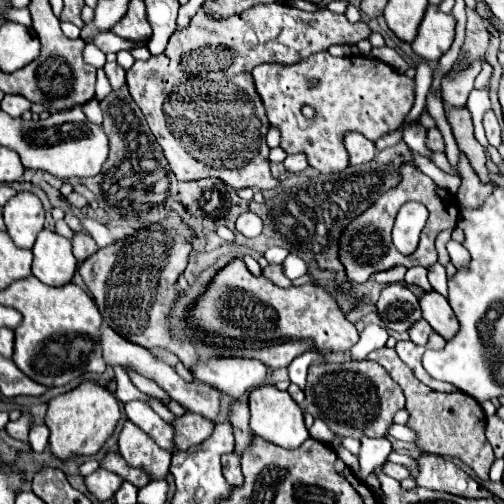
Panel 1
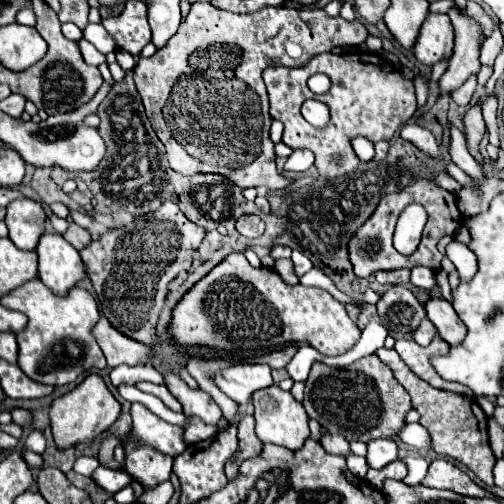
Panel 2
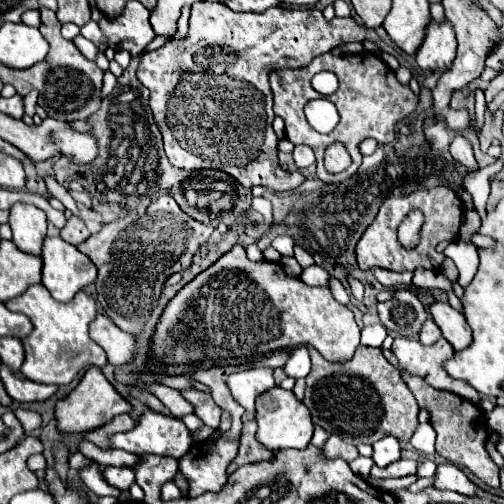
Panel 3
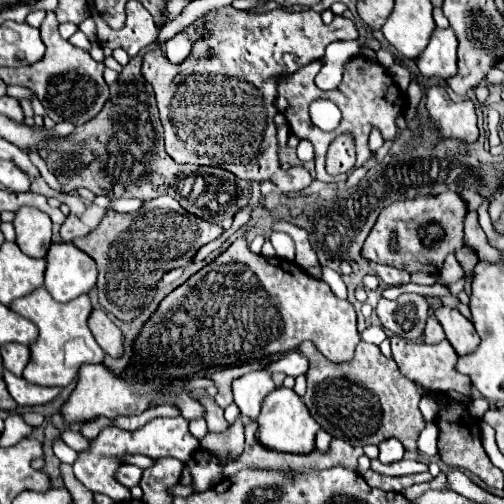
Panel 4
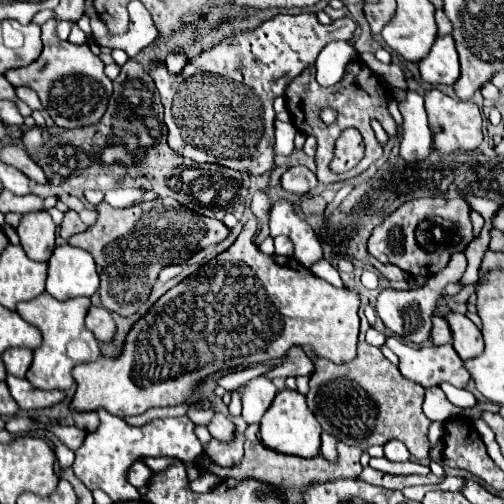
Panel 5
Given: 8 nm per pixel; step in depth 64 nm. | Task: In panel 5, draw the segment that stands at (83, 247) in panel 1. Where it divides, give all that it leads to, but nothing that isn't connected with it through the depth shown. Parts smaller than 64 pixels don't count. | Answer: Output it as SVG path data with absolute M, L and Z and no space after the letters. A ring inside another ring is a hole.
M68 210L68 212L66 212L66 216L64 216L64 220L62 220L62 238L64 238L64 240L68 240L70 236L84 232L86 228L88 228L88 226L80 220L80 216L78 216L76 212Z

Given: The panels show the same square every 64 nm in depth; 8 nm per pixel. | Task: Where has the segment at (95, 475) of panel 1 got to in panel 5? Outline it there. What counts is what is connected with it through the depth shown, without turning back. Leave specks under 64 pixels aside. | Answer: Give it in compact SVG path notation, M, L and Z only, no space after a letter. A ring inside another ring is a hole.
M134 462L132 468L128 468L128 472L126 472L126 480L128 480L134 488L144 486L144 484L148 482L148 476L152 476L152 470L150 470L146 464L142 464L142 462Z

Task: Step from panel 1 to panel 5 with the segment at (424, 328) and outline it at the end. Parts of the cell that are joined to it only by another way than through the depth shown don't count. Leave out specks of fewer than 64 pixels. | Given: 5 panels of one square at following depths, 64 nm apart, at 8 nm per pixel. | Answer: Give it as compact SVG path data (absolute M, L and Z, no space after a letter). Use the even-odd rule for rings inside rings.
M442 316L432 318L432 330L430 330L432 344L450 344L452 336L448 334L448 324L444 324Z

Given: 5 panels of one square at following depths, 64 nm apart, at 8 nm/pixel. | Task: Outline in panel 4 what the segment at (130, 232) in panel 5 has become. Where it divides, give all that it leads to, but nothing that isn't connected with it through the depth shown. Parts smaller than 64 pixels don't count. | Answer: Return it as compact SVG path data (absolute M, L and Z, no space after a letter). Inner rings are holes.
M164 196L164 208L140 208L130 214L106 212L98 228L74 240L74 246L98 264L96 288L102 308L120 322L132 322L142 314L142 308L152 302L152 294L162 276L174 268L186 266L204 244L220 234L222 226L188 214L174 198Z

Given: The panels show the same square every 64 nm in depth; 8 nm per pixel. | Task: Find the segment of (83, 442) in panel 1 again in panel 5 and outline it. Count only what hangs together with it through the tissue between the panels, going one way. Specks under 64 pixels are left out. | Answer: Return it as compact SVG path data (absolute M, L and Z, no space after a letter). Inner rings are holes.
M246 222L244 230L228 250L168 290L150 308L150 312L134 324L120 358L100 356L96 362L74 368L74 380L78 388L70 402L70 410L96 412L96 408L102 408L114 416L134 416L156 406L184 404L192 400L196 386L208 374L282 358L292 346L310 344L316 356L328 358L336 364L354 360L360 326L358 306L360 298L354 292L346 288L334 288L326 280L314 276L302 264L296 266L290 258L284 260L284 264L278 264L278 258L274 260L274 256L262 254L254 246L252 226Z

